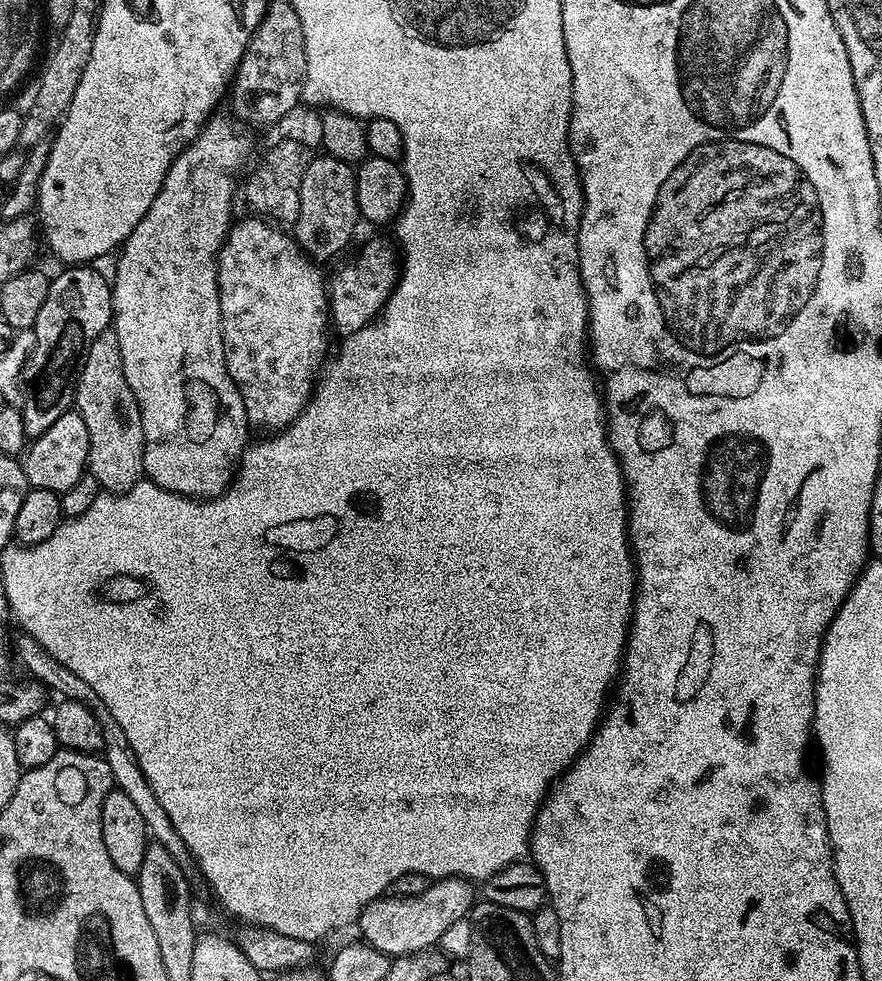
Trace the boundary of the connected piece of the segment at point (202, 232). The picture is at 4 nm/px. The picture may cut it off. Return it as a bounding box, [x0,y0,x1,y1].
[110,114,253,498]

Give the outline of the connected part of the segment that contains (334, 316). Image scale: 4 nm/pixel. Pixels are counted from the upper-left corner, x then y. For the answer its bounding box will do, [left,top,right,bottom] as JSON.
[327,239,401,334]

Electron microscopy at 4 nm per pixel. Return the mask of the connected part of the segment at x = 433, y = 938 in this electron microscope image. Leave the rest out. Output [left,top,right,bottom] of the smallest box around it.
[358,876,473,958]

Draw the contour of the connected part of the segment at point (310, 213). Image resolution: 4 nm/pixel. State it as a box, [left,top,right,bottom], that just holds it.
[294,154,361,262]

